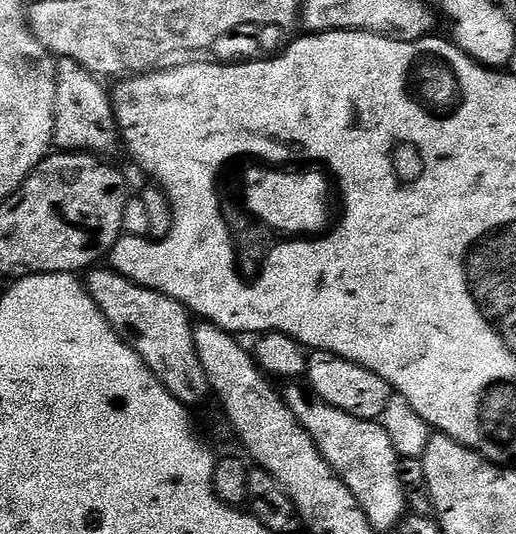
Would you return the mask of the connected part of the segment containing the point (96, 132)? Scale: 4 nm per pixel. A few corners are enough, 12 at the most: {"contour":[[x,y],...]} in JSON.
{"contour":[[68,57],[55,74],[55,144],[121,153],[112,94]]}

